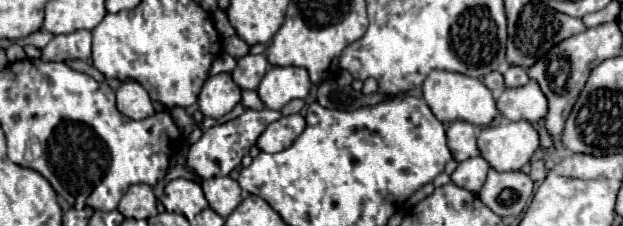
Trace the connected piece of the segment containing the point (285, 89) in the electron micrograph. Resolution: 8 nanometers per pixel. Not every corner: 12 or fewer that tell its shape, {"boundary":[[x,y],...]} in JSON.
{"boundary":[[273,66],[257,88],[271,110],[307,98],[311,80],[297,66]]}

